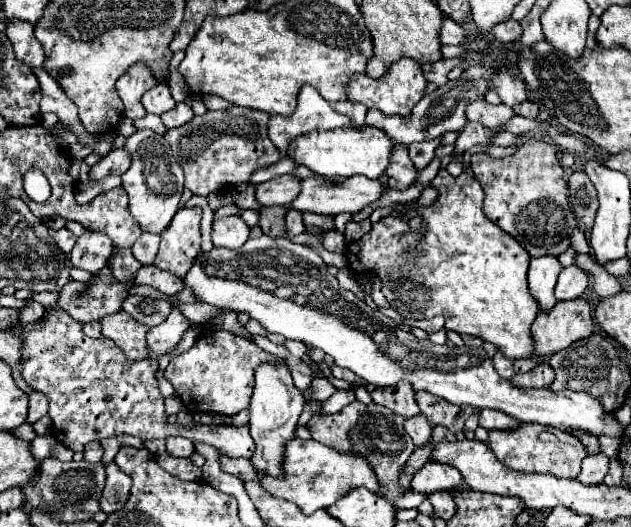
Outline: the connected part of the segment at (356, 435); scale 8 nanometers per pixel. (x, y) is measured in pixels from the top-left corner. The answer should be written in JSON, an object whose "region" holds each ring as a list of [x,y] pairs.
{"region":[[[371,403],[371,405],[367,405],[367,411],[361,413],[357,423],[349,429],[349,441],[351,441],[351,453],[355,453],[357,457],[363,457],[377,471],[377,477],[379,477],[379,481],[381,481],[381,485],[385,489],[383,497],[389,499],[391,503],[395,503],[401,509],[417,509],[423,503],[425,495],[415,493],[415,491],[405,493],[397,483],[401,467],[405,465],[407,457],[415,449],[413,439],[403,429],[403,421],[405,419],[401,415],[393,413],[391,409],[385,409],[385,407],[377,405],[377,403]]]}

